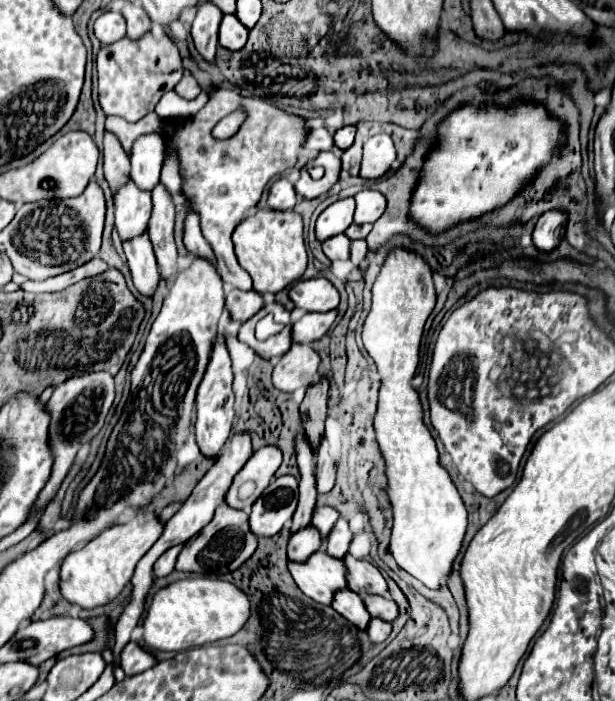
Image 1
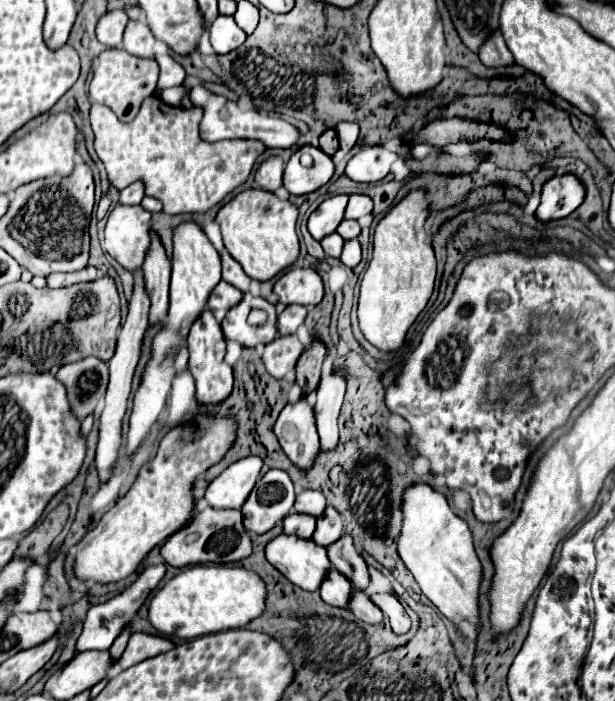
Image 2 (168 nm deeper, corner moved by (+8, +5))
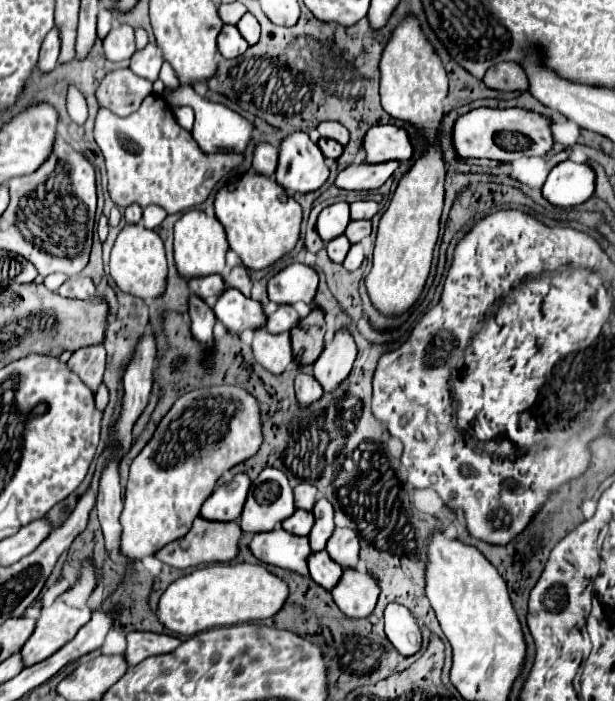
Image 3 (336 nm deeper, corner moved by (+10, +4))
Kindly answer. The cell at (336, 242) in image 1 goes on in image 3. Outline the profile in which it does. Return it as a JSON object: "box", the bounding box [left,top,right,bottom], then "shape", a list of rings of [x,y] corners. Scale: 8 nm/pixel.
{"box":[326,235,350,263],"shape":[[[338,235],[334,237],[330,243],[326,243],[326,251],[328,251],[328,257],[334,261],[334,263],[342,263],[346,253],[350,249],[350,241],[346,239],[346,235]]]}

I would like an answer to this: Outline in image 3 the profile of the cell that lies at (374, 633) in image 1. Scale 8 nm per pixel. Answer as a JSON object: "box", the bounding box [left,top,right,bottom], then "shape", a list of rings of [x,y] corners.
{"box":[332,569,380,619],"shape":[[[344,569],[342,579],[336,589],[332,589],[334,603],[342,609],[342,613],[354,619],[364,619],[374,611],[378,593],[380,589],[376,579],[358,569]]]}

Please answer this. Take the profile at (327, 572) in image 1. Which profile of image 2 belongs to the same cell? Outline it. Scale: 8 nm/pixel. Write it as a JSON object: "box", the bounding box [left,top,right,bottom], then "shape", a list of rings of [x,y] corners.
{"box":[266,534,332,592],"shape":[[[278,534],[266,544],[266,558],[298,588],[314,592],[320,588],[328,568],[332,566],[326,548],[310,538]]]}

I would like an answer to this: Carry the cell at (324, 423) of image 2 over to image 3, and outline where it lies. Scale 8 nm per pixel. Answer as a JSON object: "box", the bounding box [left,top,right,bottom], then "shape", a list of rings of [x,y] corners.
{"box":[312,331,356,393],"shape":[[[338,331],[334,341],[324,347],[318,361],[312,365],[316,381],[322,385],[324,393],[336,391],[344,379],[350,375],[352,363],[356,359],[356,343],[348,331]]]}

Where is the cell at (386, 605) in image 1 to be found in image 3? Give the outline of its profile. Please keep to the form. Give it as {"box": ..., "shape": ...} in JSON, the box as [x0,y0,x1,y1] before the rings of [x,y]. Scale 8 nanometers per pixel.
{"box":[384,603,422,655],"shape":[[[388,603],[384,609],[384,621],[386,621],[386,635],[390,643],[402,655],[414,655],[416,651],[420,651],[422,645],[420,629],[404,605]]]}

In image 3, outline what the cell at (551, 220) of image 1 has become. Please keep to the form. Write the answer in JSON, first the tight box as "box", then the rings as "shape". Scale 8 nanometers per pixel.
{"box":[542,161,594,207],"shape":[[[572,161],[558,163],[542,187],[542,195],[556,207],[574,207],[588,201],[594,193],[594,171]]]}

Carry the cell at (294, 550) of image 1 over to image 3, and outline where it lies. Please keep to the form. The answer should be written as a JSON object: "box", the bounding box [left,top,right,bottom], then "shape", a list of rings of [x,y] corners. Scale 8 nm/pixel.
{"box":[282,509,314,535],"shape":[[[296,509],[292,517],[282,521],[282,527],[294,535],[308,535],[312,525],[314,525],[314,515],[310,511],[302,511],[302,509]]]}

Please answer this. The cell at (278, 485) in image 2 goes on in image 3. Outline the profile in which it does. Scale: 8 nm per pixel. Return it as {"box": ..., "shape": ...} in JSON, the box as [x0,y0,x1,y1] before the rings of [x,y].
{"box":[240,467,294,533],"shape":[[[266,467],[252,483],[240,515],[240,527],[246,533],[272,531],[276,523],[282,523],[294,511],[294,495],[286,475],[280,469]]]}

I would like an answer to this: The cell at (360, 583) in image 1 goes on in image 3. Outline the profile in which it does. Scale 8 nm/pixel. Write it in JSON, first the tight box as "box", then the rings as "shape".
{"box":[326,529,358,569],"shape":[[[336,529],[334,537],[330,537],[326,551],[332,561],[336,561],[342,569],[350,569],[358,565],[358,535],[352,529]]]}

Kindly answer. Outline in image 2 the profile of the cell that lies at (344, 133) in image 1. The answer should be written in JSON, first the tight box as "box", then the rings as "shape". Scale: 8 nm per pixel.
{"box":[320,130,338,156],"shape":[[[326,130],[322,136],[320,136],[320,148],[328,154],[328,156],[334,156],[334,152],[338,150],[338,136],[334,130]]]}

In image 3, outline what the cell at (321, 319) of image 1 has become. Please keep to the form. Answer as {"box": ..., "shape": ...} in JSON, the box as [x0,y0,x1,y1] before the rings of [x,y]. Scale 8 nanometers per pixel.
{"box":[266,305,300,333],"shape":[[[280,305],[270,317],[268,317],[268,323],[266,323],[266,329],[270,333],[284,333],[284,331],[290,331],[294,329],[294,325],[298,325],[300,317],[296,313],[296,309],[292,305]]]}

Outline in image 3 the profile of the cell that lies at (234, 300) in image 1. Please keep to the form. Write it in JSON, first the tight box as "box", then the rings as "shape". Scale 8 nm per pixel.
{"box":[188,275,226,299],"shape":[[[210,275],[210,277],[198,277],[198,279],[190,279],[188,287],[194,295],[208,299],[208,297],[220,297],[226,291],[226,285],[222,281],[220,275]]]}

